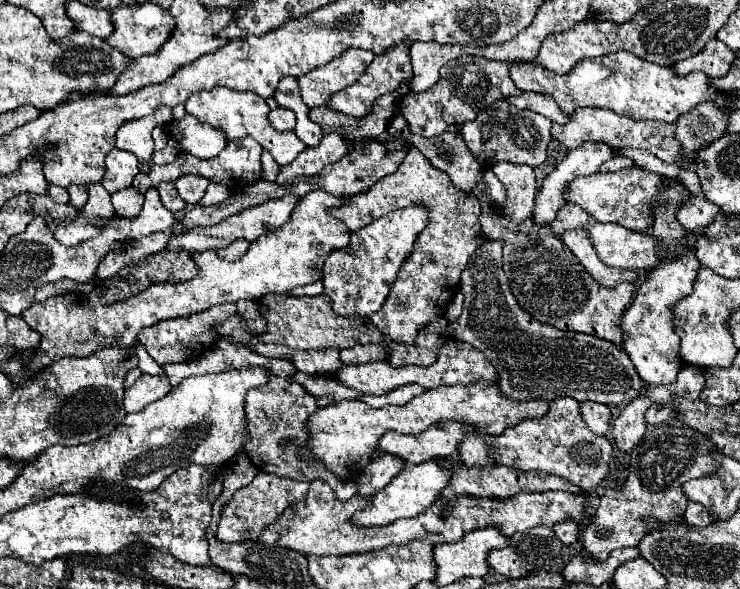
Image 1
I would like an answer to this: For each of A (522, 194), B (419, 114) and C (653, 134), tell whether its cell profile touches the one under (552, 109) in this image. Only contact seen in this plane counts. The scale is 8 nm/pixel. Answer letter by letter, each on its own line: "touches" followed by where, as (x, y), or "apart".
A: apart
B: touches (513, 95)
C: touches (564, 123)

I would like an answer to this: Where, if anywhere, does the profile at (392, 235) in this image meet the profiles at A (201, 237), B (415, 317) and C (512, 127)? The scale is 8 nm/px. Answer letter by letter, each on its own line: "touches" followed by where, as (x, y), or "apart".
A: apart
B: touches (412, 247)
C: apart

